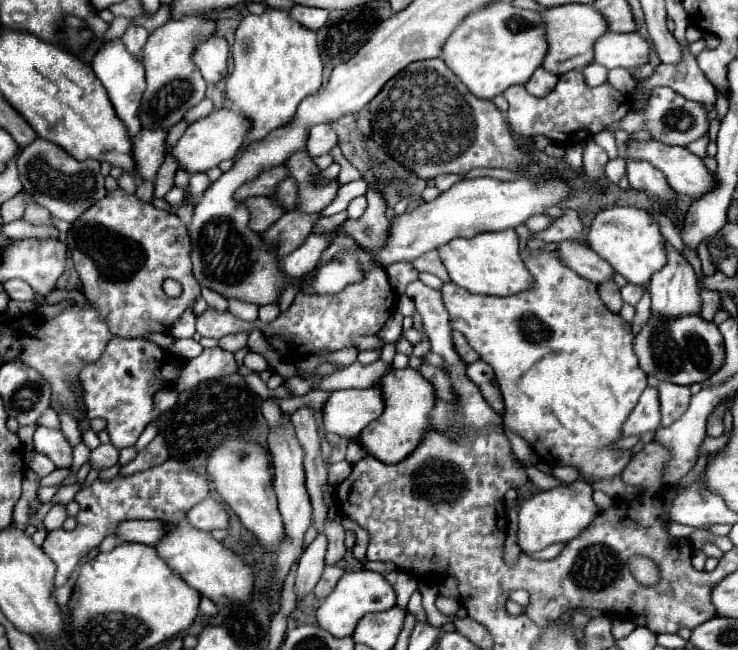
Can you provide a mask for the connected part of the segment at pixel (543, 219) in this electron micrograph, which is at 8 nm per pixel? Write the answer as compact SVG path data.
M534 215L530 217L524 225L526 225L532 233L536 233L536 231L546 229L546 227L550 225L550 221L552 221L552 217L546 217L546 215Z

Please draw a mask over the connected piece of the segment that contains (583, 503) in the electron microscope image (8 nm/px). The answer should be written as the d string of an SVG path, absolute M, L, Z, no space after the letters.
M586 481L558 485L530 497L518 513L518 547L522 553L542 551L554 543L568 543L582 533L598 517L598 507L592 501L592 487Z

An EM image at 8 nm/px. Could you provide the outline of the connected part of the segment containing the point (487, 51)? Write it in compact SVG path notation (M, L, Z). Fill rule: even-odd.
M492 3L470 13L448 37L442 59L478 99L494 99L514 83L526 83L546 55L540 11L516 9L510 3Z

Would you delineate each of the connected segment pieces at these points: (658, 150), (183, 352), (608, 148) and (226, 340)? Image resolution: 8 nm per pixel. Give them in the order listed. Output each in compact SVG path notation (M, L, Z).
M630 141L628 157L652 163L656 169L660 169L666 175L668 185L676 193L682 193L682 195L688 195L688 197L694 197L694 199L704 197L706 193L714 191L716 185L718 185L716 175L712 171L708 171L704 161L700 157L696 157L694 153L690 153L686 147L670 147L670 145L662 145L660 141L648 141L648 143L634 143L634 141Z
M178 339L172 351L178 357L198 357L198 353L202 353L202 345L194 339Z
M600 131L600 133L596 133L592 139L594 139L594 141L608 153L610 159L614 159L614 157L618 155L618 149L616 149L614 135L612 135L612 133L608 133L608 131Z
M232 333L232 335L226 335L226 337L220 339L220 349L234 353L234 351L246 347L246 341L248 341L246 333Z

